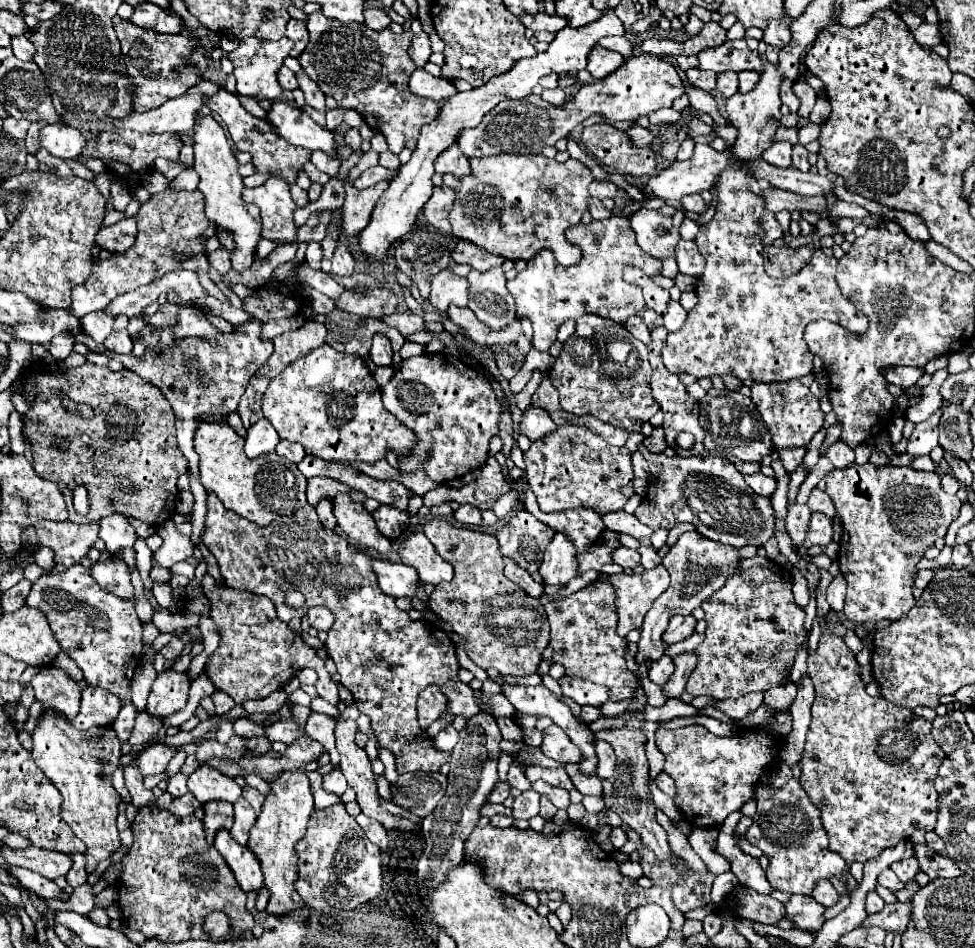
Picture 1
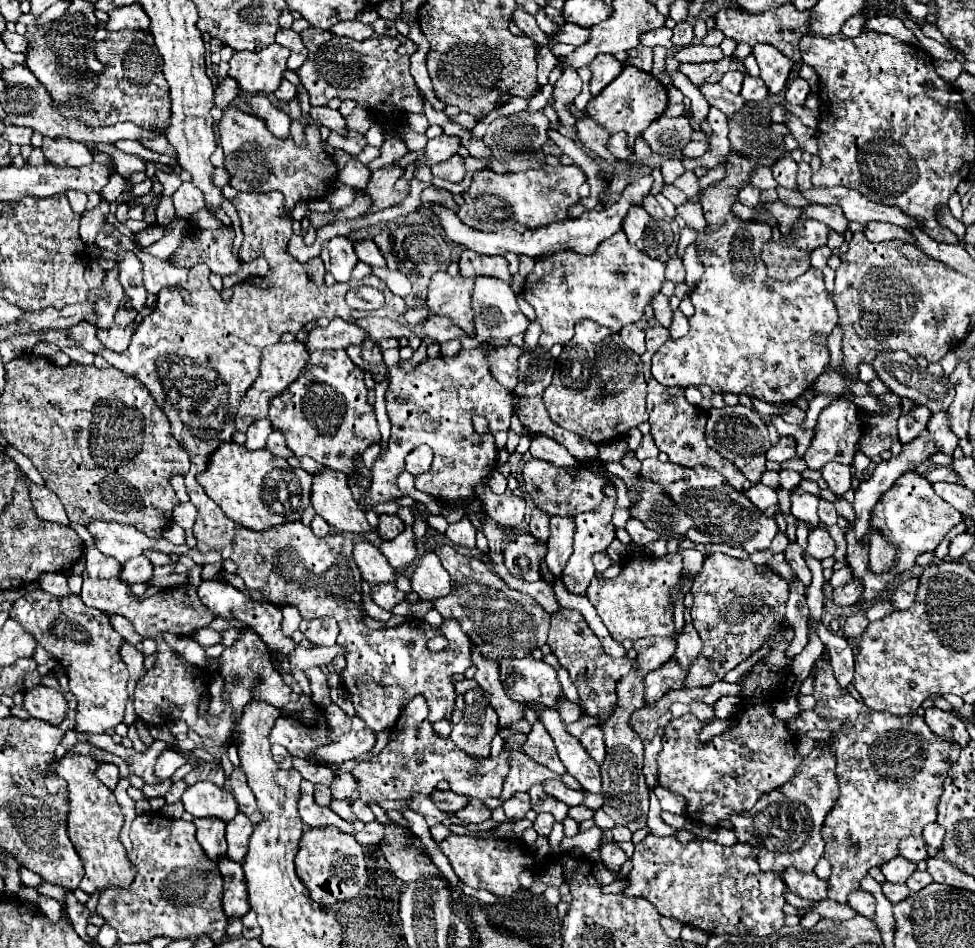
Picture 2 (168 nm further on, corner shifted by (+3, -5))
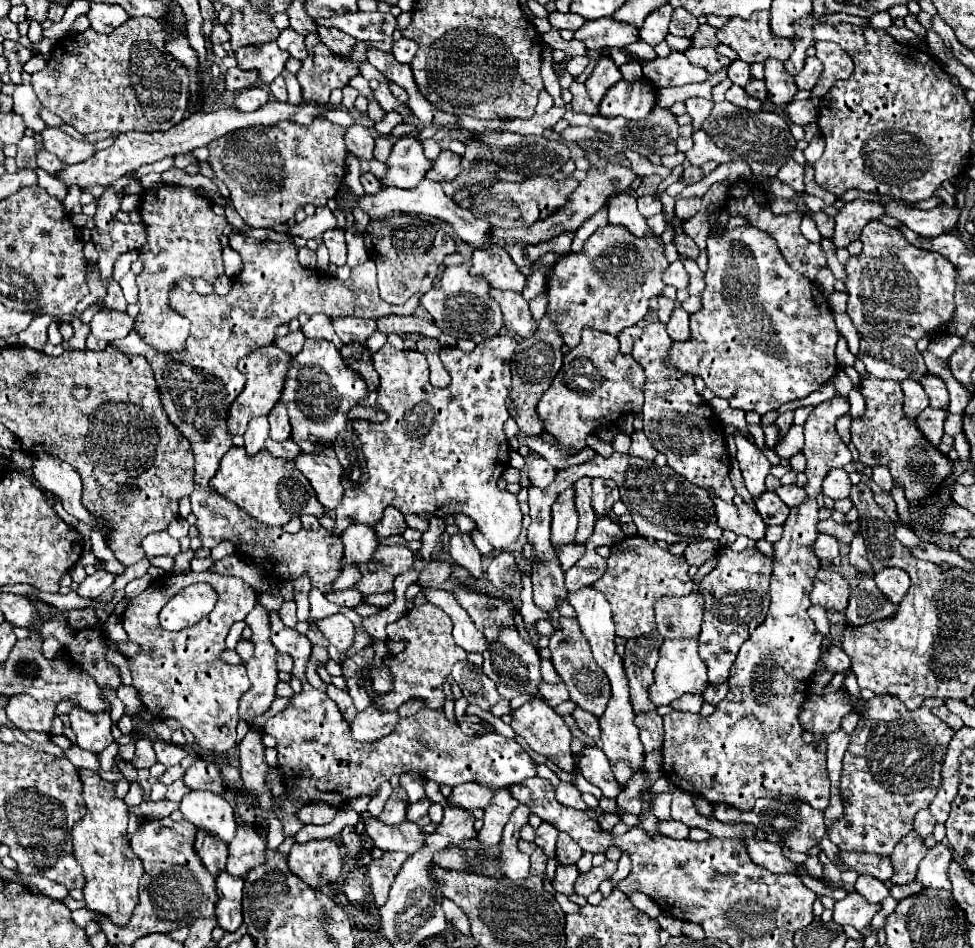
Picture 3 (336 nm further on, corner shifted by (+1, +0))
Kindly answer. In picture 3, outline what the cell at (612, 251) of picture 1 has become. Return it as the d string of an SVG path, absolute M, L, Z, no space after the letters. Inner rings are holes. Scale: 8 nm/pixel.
M606 225L588 237L580 253L566 253L546 275L546 313L554 321L568 347L580 343L582 327L592 327L618 335L624 327L636 325L648 313L648 301L662 295L666 287L662 275L668 267L664 245L654 237L634 237L626 227ZM608 275L608 277L606 277ZM616 277L626 277L626 289L616 285Z

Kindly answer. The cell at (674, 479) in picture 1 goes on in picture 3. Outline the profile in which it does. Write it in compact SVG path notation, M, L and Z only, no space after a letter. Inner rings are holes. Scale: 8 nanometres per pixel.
M710 491L710 499L712 499L714 507L716 507L718 525L722 529L728 529L728 531L732 531L736 535L746 535L746 537L750 537L754 541L764 539L766 525L764 525L760 513L754 507L750 507L748 503L742 503L742 507L736 507L734 503L722 501L712 491Z

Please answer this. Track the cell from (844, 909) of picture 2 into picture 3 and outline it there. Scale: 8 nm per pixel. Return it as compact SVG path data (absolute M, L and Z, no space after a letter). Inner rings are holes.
M854 891L854 893L848 893L844 899L836 901L834 921L840 925L852 925L862 931L872 921L872 917L878 909L880 909L880 905L868 903L862 895L858 895Z

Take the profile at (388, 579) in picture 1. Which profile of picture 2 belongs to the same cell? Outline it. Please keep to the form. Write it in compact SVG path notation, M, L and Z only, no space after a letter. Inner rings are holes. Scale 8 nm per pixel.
M356 542L354 544L354 562L358 564L362 578L368 580L370 584L396 582L392 566L380 554L380 550L376 546L372 546L370 542Z

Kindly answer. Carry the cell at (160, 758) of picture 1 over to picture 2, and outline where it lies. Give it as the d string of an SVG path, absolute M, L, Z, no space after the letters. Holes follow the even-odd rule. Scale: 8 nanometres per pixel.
M166 748L160 756L158 756L158 760L156 760L156 768L154 768L154 772L156 772L156 776L158 778L170 778L180 766L184 766L186 764L186 758L180 754L180 752L176 752L176 750L172 750L172 748Z

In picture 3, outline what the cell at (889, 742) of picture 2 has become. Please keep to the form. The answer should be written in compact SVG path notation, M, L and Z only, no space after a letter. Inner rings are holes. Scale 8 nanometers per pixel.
M846 691L854 707L862 707L860 721L850 735L850 745L844 755L842 767L842 783L840 793L844 799L844 815L836 819L828 829L828 839L840 847L840 851L854 853L876 853L876 855L892 855L898 841L912 831L914 815L920 809L928 809L938 789L942 787L942 763L948 749L948 743L954 731L942 723L930 709L918 707L916 711L908 711L898 699L890 695L880 695L870 701L860 701Z

